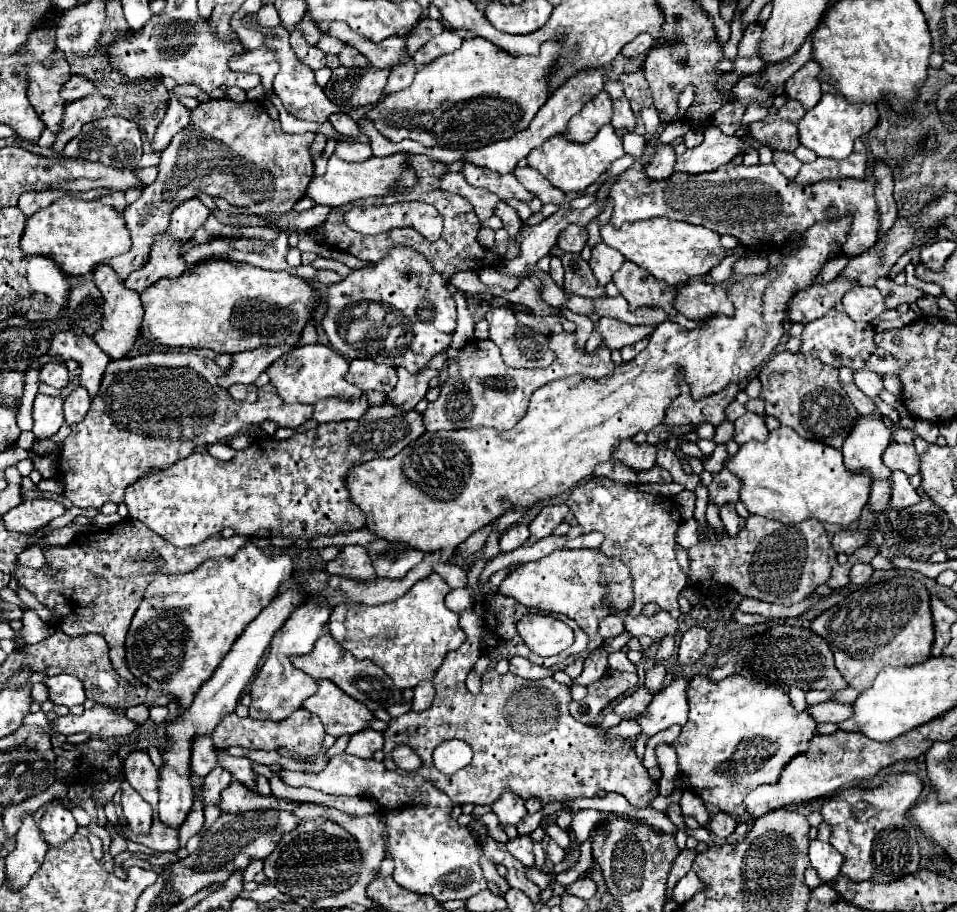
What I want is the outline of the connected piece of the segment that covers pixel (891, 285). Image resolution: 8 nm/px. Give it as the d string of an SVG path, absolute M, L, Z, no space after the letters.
M879 278L879 280L875 282L875 286L881 290L887 308L897 308L899 304L915 302L917 298L923 296L921 290L917 290L917 288L909 286L909 284L899 286L899 284L895 284L891 278Z

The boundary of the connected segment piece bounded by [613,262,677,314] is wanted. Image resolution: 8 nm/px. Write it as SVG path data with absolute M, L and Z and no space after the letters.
M623 262L623 266L613 274L613 284L633 310L639 306L659 306L667 314L677 312L673 306L677 286L663 284L663 280L655 280L637 264Z

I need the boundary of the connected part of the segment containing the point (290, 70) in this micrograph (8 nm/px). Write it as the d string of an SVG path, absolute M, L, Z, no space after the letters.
M281 26L277 28L269 28L269 34L263 38L265 46L271 48L275 52L275 58L279 60L279 74L273 80L273 90L279 96L279 100L283 102L283 106L287 108L289 114L303 118L303 120L313 120L313 122L325 122L333 112L339 112L339 106L335 106L325 92L317 86L315 78L313 78L313 70L307 68L305 64L299 64L299 60L295 60L295 50L289 44L289 32L283 30Z

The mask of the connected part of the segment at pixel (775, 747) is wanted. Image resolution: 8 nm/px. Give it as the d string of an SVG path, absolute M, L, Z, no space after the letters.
M691 676L689 678L689 686L687 686L687 702L689 702L689 720L687 724L683 726L679 738L671 744L677 752L677 760L679 760L679 778L685 778L687 776L687 784L689 784L689 790L693 790L703 802L707 804L713 804L717 806L721 812L729 812L735 816L743 816L745 814L745 804L743 804L743 798L755 790L759 784L773 784L777 782L779 778L779 772L783 770L783 764L787 764L795 754L801 754L807 750L807 742L809 738L815 734L815 720L805 712L795 712L795 708L791 706L791 700L789 696L781 690L781 688L775 688L775 686L765 686L765 684L759 684L759 682L753 682L753 680L745 680L741 676L727 676L725 680L721 682L711 682L707 680L705 676Z

